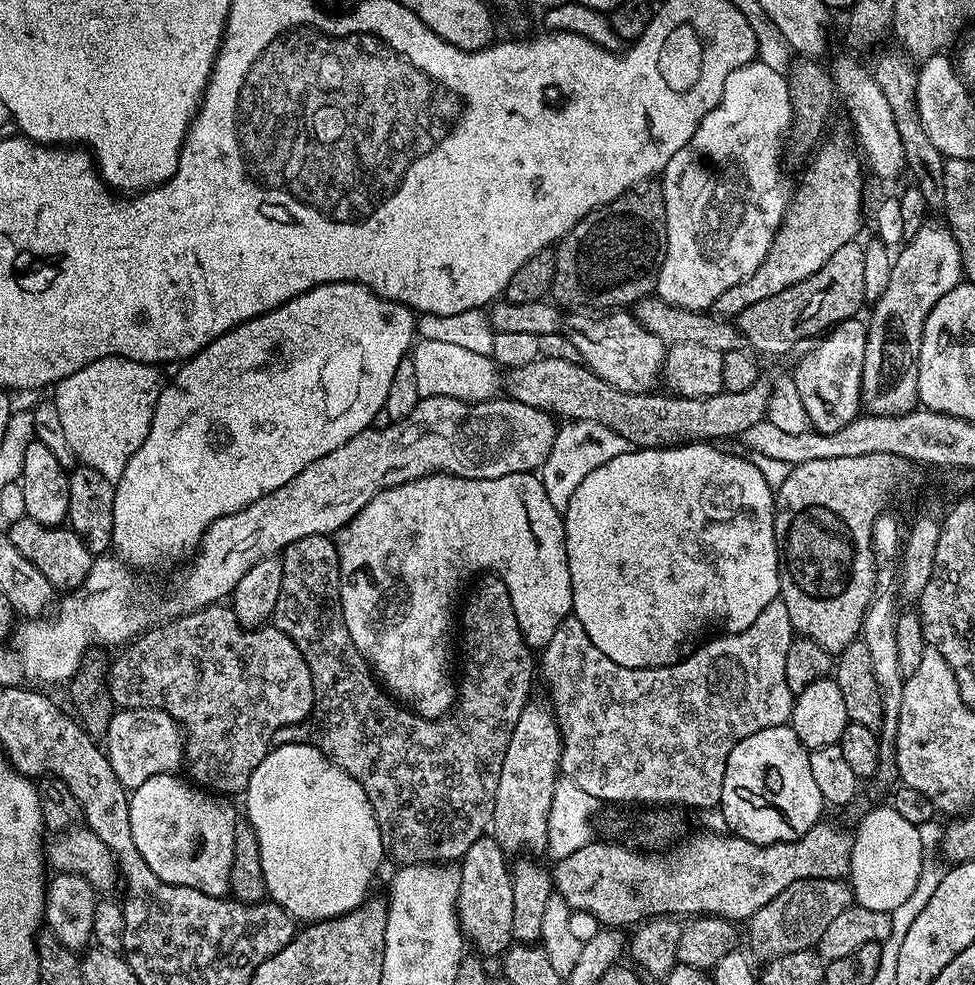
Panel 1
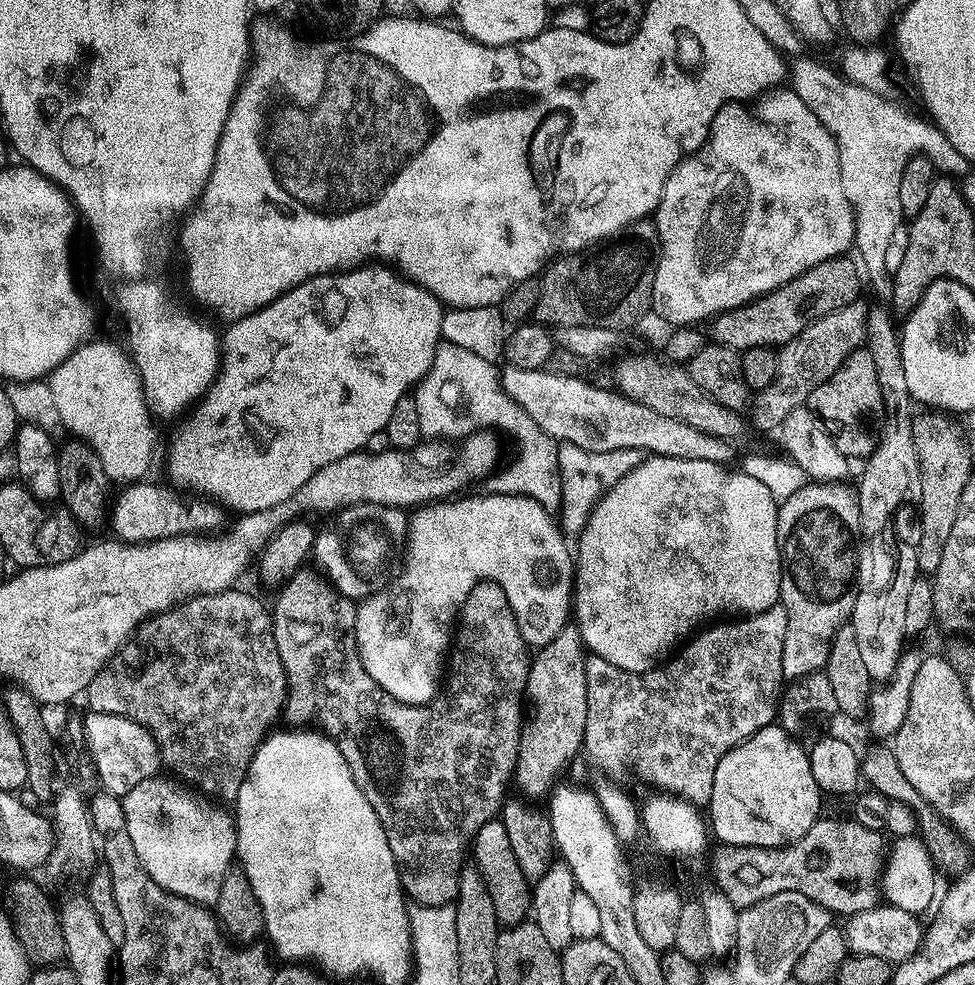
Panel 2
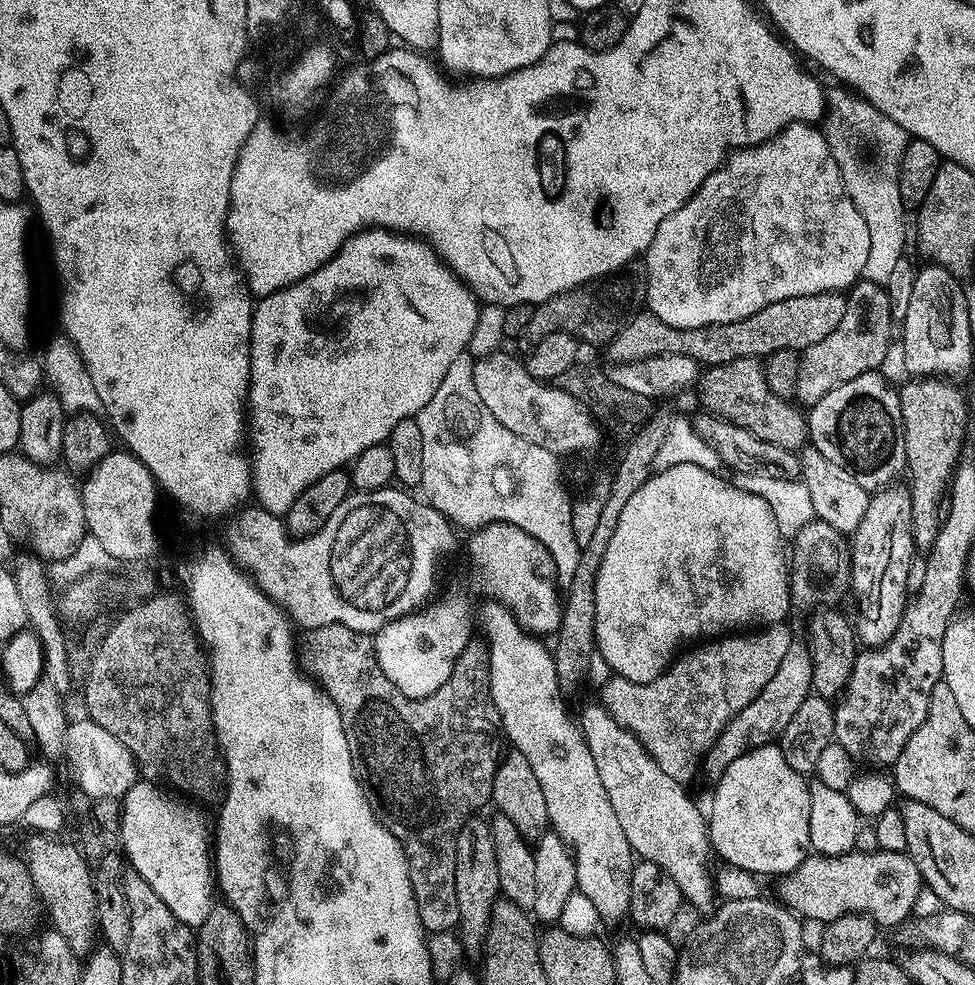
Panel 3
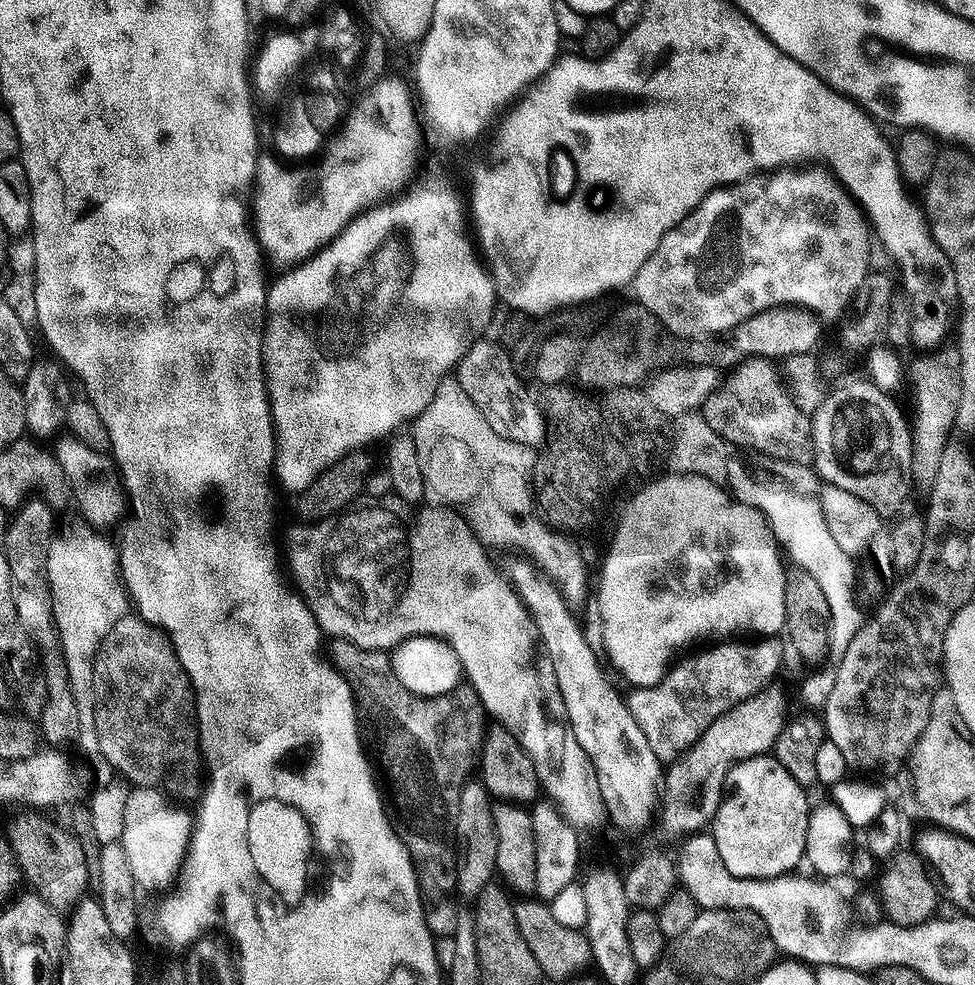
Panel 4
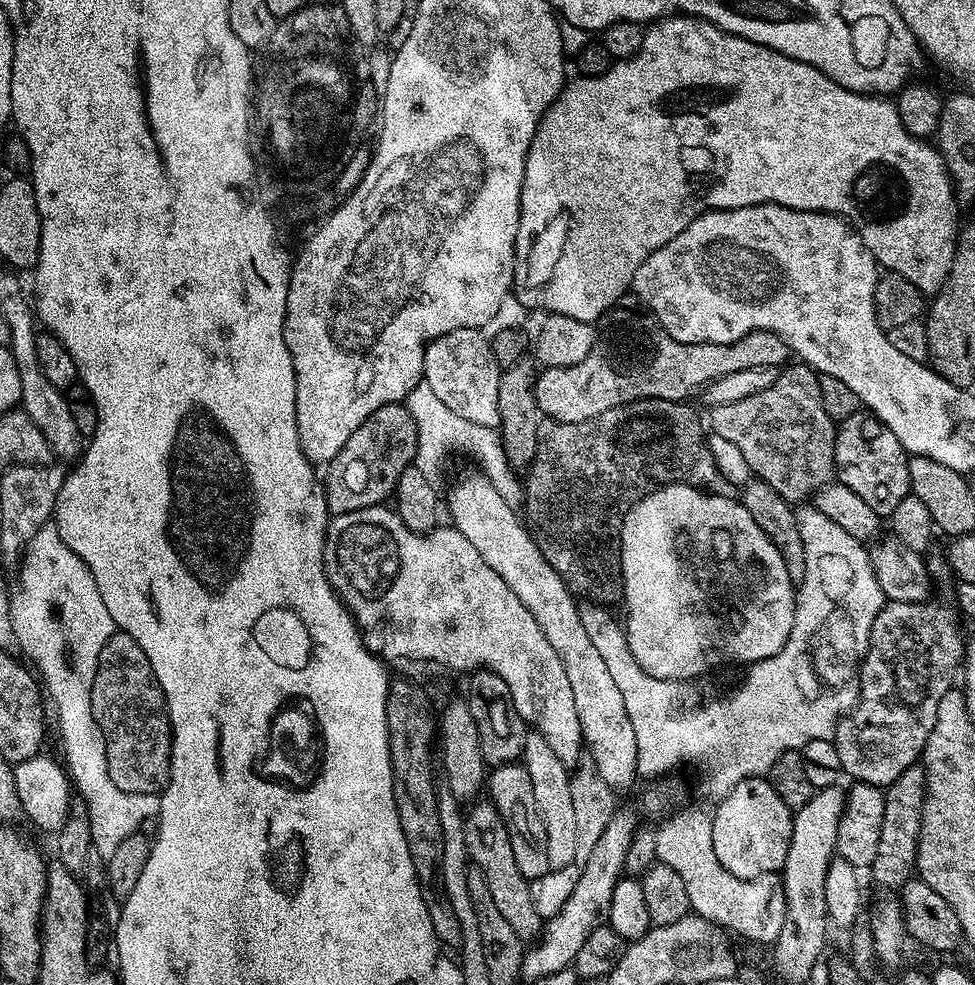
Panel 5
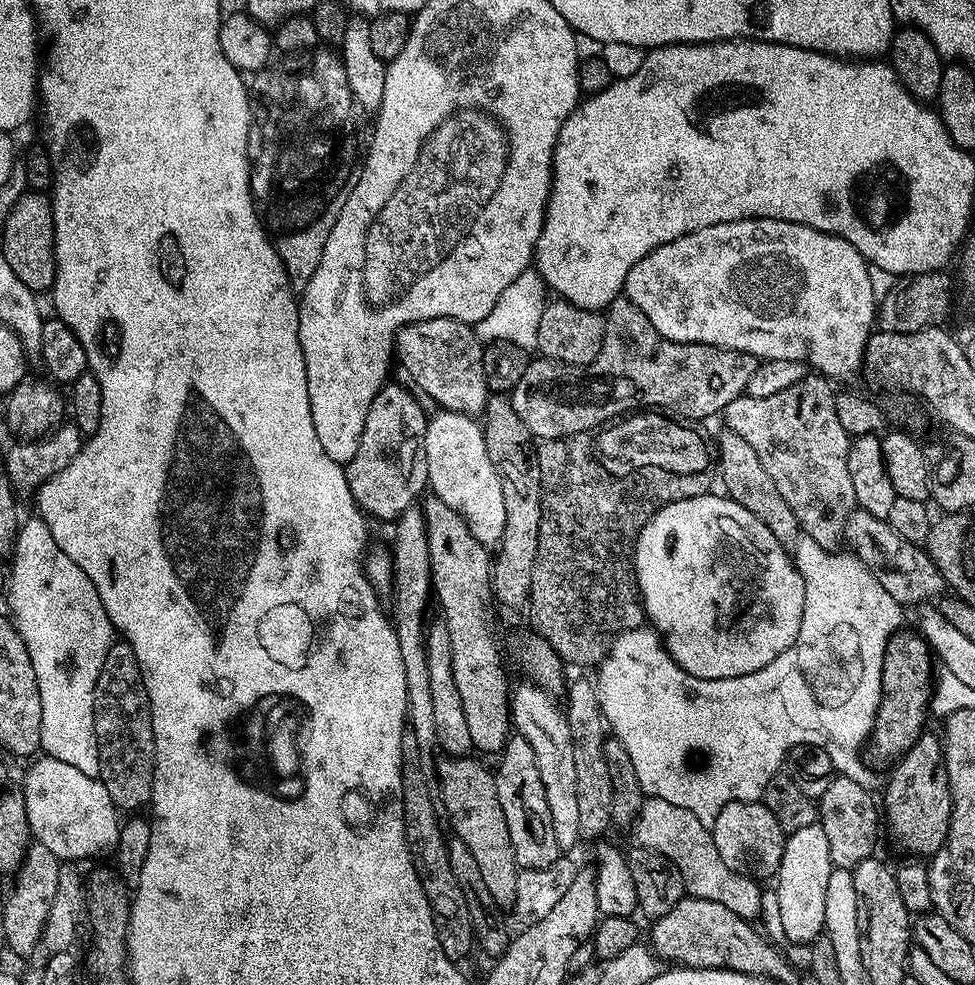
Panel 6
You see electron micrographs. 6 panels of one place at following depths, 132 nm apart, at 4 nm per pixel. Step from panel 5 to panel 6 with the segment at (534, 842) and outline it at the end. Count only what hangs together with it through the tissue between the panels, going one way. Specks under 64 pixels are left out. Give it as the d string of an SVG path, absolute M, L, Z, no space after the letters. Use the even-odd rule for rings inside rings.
M518 734L508 737L503 752L499 753L500 765L495 765L496 789L498 790L498 806L502 806L502 814L506 814L506 827L510 829L510 846L514 846L514 858L517 868L545 868L561 859L562 849L558 846L558 838L554 838L554 822L550 818L550 806L546 803L546 788L542 786L542 777L538 775L538 764L534 762L534 750L530 750L530 742Z

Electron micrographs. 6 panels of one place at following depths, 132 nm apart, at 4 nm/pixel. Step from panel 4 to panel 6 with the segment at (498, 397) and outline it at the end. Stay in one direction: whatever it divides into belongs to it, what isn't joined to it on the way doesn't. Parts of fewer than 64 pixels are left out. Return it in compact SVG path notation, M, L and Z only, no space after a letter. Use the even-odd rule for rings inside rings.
M449 316L405 324L396 335L394 352L399 363L401 360L405 370L412 375L413 382L417 384L415 387L421 393L424 391L434 403L440 404L436 406L441 409L464 412L476 418L488 405L490 391L483 372L484 348L473 325L451 320Z

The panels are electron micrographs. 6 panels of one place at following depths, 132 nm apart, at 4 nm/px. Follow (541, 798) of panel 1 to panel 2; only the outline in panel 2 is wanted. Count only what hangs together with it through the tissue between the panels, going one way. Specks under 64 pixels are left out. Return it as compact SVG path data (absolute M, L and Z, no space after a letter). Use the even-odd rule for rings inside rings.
M569 626L529 661L525 688L529 708L520 730L520 749L514 773L515 787L520 787L519 795L529 801L536 802L534 800L539 796L547 797L557 787L556 779L568 760L581 755L586 730L586 660L580 631Z

